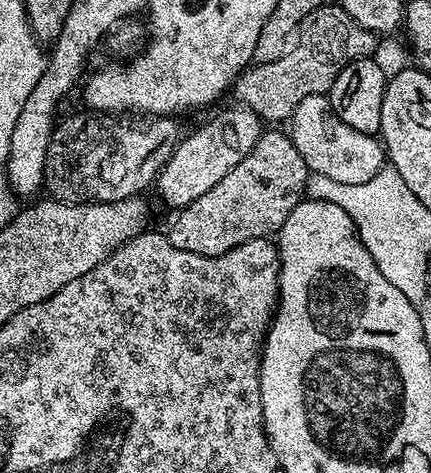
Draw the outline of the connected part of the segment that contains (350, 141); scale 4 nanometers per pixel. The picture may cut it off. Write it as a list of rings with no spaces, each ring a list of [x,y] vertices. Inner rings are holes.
[[[324,94],[303,96],[299,100],[287,133],[312,173],[339,180],[339,184],[365,184],[387,162],[382,143],[374,135],[355,132],[351,124],[343,124]]]

